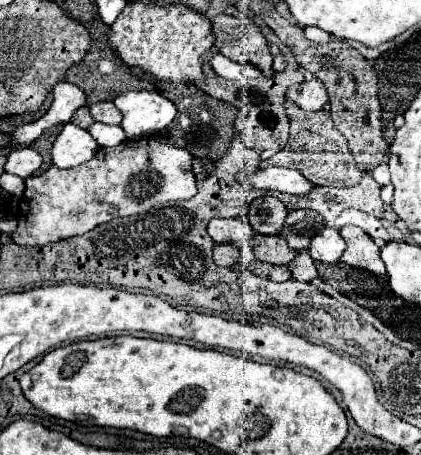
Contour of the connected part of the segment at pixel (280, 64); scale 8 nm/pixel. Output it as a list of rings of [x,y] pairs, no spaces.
[[[270,45],[270,53],[272,53],[272,57],[274,57],[272,69],[274,69],[274,71],[284,71],[284,69],[286,69],[286,57],[284,57],[284,53],[280,51],[280,47],[278,47],[278,45]]]

